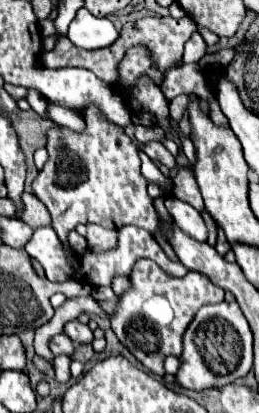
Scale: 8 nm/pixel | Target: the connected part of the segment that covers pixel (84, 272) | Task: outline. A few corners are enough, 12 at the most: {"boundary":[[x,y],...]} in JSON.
{"boundary":[[51,226],[25,246],[47,280],[111,286],[149,258],[169,276],[185,276],[153,234],[123,226],[117,246],[69,256]]}

